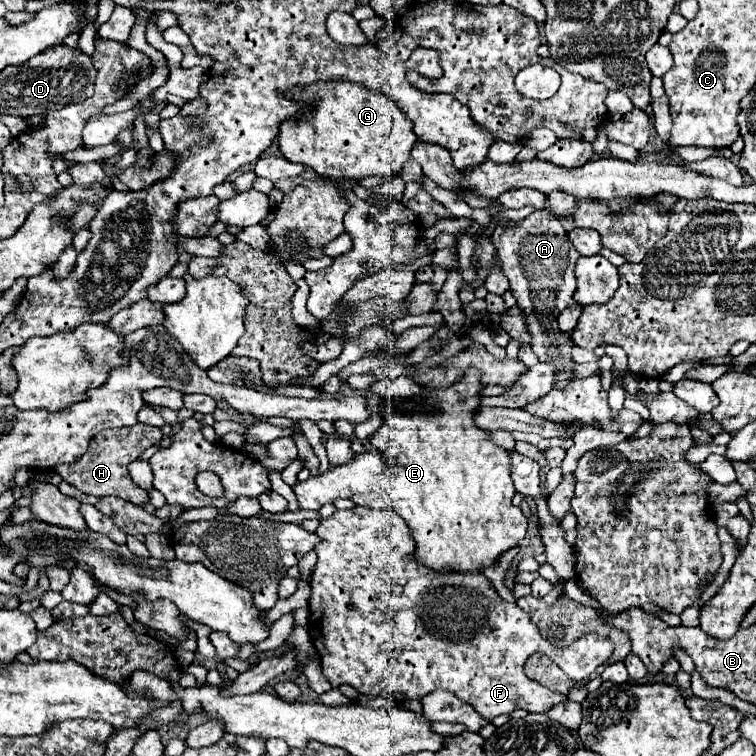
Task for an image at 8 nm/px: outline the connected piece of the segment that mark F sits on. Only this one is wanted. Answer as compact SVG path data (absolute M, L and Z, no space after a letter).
M355 506L351 510L337 510L331 518L325 518L321 520L317 532L317 536L323 538L323 542L317 546L317 564L315 564L315 570L313 570L313 576L311 576L311 600L309 600L309 610L311 610L311 618L309 618L309 632L311 632L311 638L313 638L313 646L321 658L321 668L323 668L323 674L325 678L331 682L333 688L341 686L341 684L349 684L353 686L359 694L365 694L365 696L387 696L387 698L393 698L397 702L401 700L407 700L407 698L417 698L421 700L425 694L437 690L437 688L443 688L443 690L449 690L453 692L457 698L465 700L467 704L471 704L475 708L475 712L485 718L485 720L493 720L495 716L499 714L511 714L513 710L517 708L523 708L527 712L547 712L551 710L553 706L565 702L565 696L563 694L557 694L557 692L551 692L547 690L545 686L541 686L539 682L535 680L529 680L523 672L523 666L527 662L529 656L533 654L545 654L549 656L563 672L567 672L569 676L573 676L575 680L583 680L583 678L589 678L591 672L595 672L601 664L607 662L607 658L613 654L613 642L609 640L609 636L601 636L601 634L585 634L581 638L577 638L573 644L565 646L565 648L555 648L553 644L549 644L541 632L537 630L537 626L531 622L529 614L523 612L515 602L507 602L503 600L497 590L493 588L493 584L485 578L485 574L481 572L437 572L437 570L431 570L423 564L419 564L415 560L415 540L413 536L409 534L409 528L405 526L405 520L393 512L393 510L371 510L371 508L361 508L361 506Z

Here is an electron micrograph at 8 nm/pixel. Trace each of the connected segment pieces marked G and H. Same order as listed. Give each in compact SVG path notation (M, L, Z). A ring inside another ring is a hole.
M315 82L315 86L295 88L287 94L293 100L313 102L311 114L289 118L279 126L279 148L285 158L291 162L301 162L307 168L313 168L321 176L329 178L349 178L349 180L363 180L367 176L387 176L393 178L399 174L401 166L411 156L411 148L417 142L417 136L413 132L413 122L401 112L397 102L391 102L389 96L369 90L357 82Z
M137 424L137 426L129 426L129 428L127 426L125 428L115 428L115 430L111 430L109 448L105 446L105 438L95 436L93 446L87 448L83 458L69 464L69 466L59 466L57 474L61 474L65 482L73 484L75 488L83 490L85 494L119 496L119 498L129 500L137 506L145 506L145 504L149 504L149 492L135 486L135 482L129 476L127 466L129 466L129 462L137 460L145 448L157 444L161 438L163 438L161 430L155 428L155 426L147 426L147 424Z

